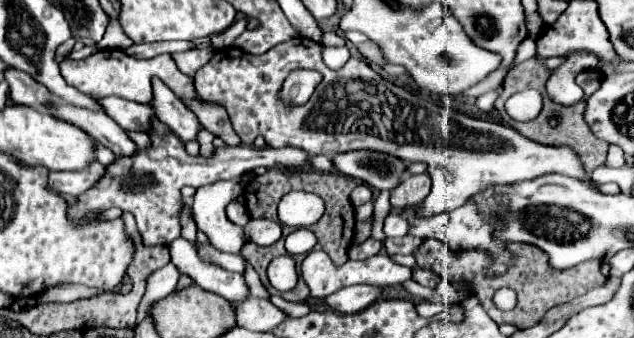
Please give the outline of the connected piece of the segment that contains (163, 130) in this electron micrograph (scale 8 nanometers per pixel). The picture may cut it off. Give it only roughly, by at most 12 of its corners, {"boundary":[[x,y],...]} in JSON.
{"boundary":[[157,120],[151,150],[117,156],[67,216],[121,208],[143,244],[181,236],[183,186],[305,168],[299,148],[191,156]]}

